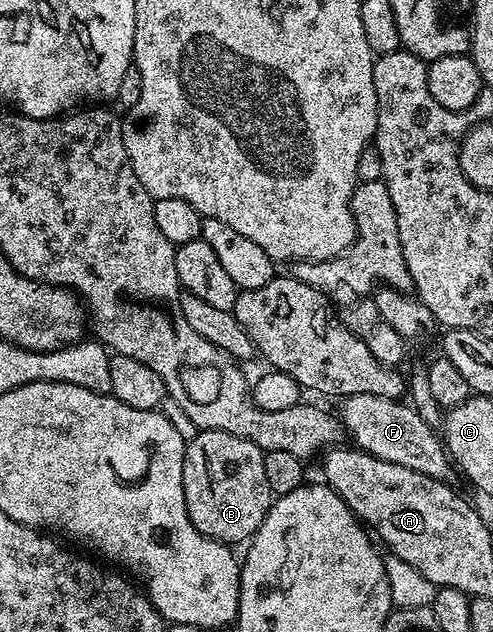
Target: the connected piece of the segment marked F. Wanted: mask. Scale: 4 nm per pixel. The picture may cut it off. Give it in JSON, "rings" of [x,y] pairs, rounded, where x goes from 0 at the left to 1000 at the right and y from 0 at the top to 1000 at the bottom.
{"rings":[[[761,623],[702,627],[694,638],[692,650],[688,649],[692,671],[710,696],[716,695],[718,698],[712,698],[730,712],[769,723],[771,728],[791,729],[793,734],[824,737],[826,742],[838,742],[846,748],[860,748],[866,755],[878,755],[884,759],[899,759],[909,764],[923,761],[919,758],[927,755],[927,745],[911,725],[909,714],[901,709],[897,693],[880,677],[860,671],[858,663],[832,639],[811,633],[765,628]]]}

